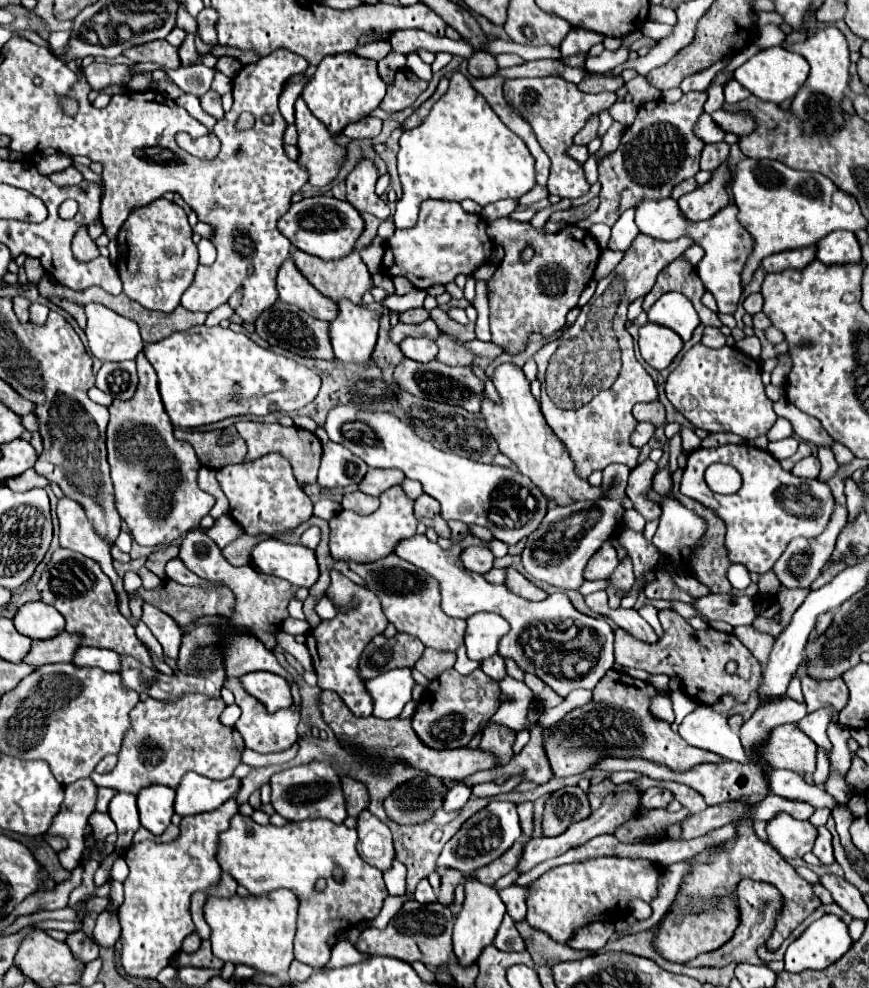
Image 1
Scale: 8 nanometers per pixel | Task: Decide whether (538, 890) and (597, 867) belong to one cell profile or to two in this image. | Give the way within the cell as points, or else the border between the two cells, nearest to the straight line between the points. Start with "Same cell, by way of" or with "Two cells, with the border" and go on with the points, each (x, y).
Same cell, by way of (539, 891), (575, 897), (588, 886)

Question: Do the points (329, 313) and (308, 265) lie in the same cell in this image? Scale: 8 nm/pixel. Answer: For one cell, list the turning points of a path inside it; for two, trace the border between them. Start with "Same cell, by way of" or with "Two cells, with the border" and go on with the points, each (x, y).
Two cells, with the border (291, 259), (302, 273), (302, 276), (320, 294), (337, 303)

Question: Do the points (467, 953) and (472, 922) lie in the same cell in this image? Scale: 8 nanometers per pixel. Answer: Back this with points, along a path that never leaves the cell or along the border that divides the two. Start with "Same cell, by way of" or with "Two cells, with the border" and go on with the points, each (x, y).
Same cell, by way of (469, 938)

